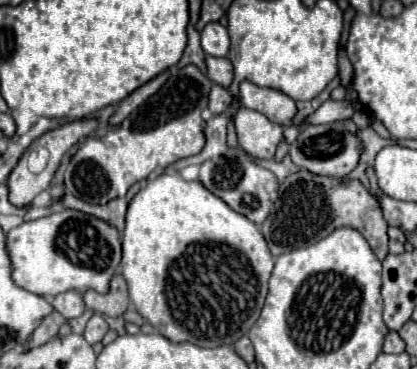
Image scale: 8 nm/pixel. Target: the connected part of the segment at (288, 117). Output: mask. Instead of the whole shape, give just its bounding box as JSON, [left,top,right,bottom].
[239,80,297,126]

